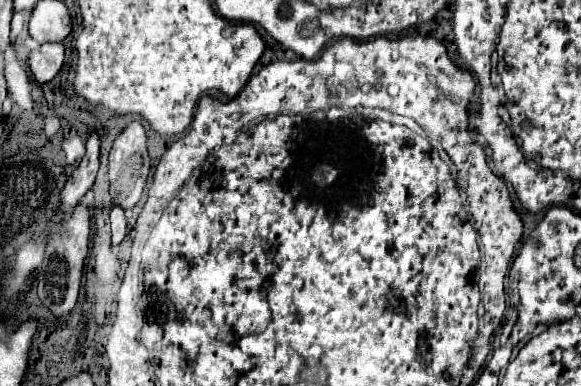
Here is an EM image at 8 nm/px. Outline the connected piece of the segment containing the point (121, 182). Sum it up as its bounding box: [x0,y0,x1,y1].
[109,120,151,210]

